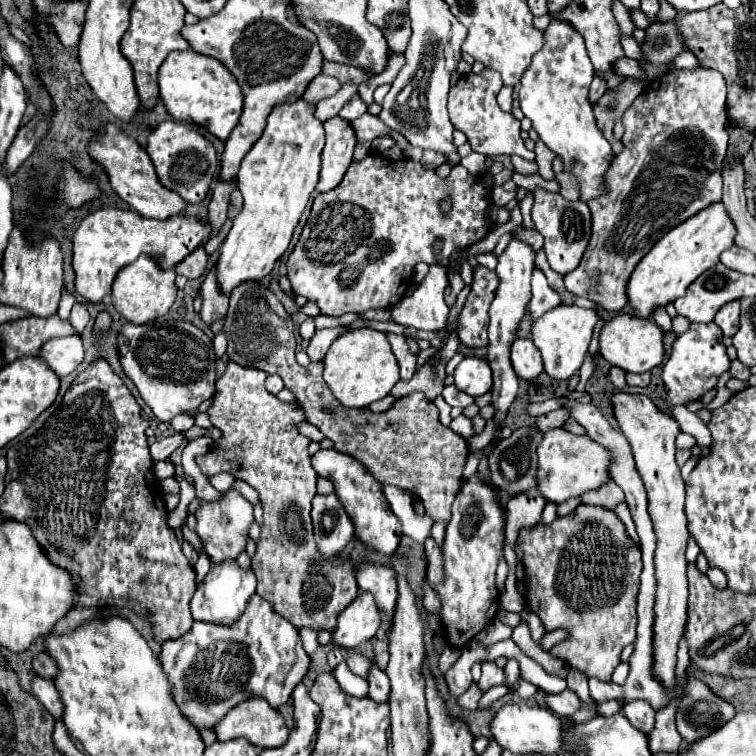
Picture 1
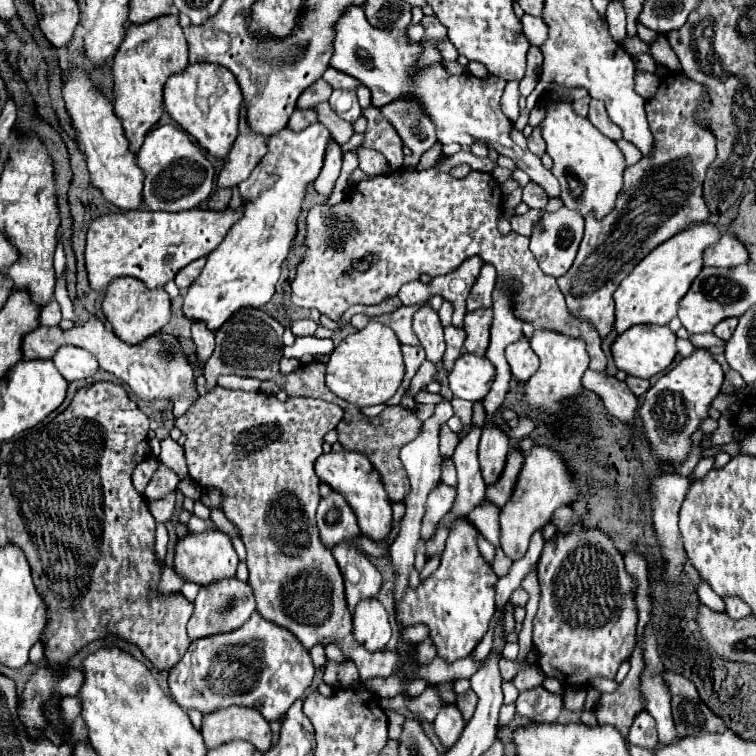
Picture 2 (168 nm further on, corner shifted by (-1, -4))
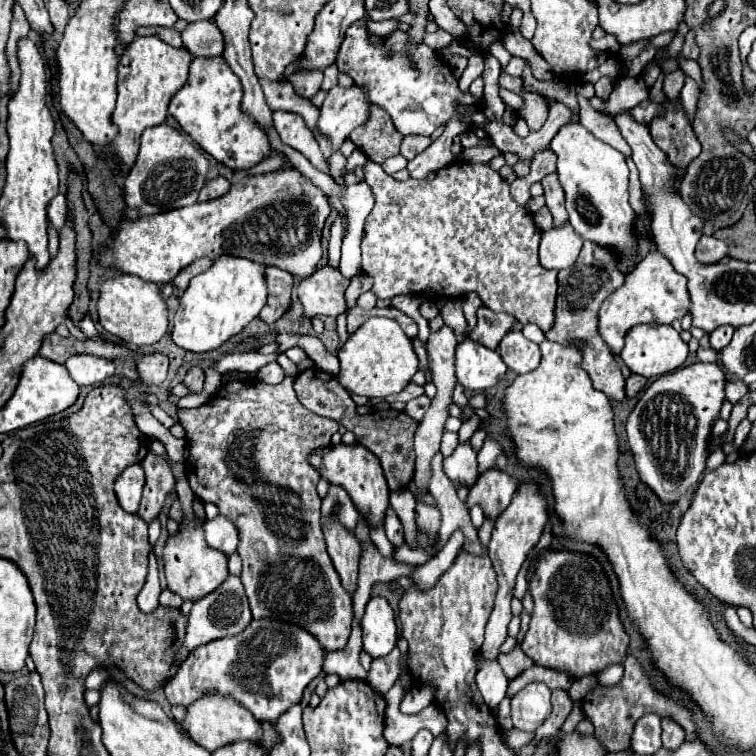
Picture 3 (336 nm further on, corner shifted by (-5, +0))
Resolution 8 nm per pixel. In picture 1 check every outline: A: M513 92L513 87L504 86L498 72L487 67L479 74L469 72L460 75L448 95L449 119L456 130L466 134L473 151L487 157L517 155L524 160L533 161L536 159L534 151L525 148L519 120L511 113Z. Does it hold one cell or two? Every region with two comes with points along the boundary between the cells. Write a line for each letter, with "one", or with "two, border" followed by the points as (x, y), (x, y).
A: two, border (503, 84), (496, 96), (497, 103), (502, 109), (510, 111)

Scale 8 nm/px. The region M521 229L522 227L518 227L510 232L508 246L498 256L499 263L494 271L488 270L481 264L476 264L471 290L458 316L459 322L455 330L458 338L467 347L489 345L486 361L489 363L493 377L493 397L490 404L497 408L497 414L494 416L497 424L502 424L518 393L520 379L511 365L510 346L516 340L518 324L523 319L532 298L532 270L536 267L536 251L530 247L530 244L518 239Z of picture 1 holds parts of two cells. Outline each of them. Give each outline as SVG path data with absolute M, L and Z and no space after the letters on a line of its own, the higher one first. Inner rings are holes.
M522 227L510 232L510 239L507 248L498 256L499 263L494 272L498 276L498 287L495 293L493 303L489 309L490 323L488 326L488 358L486 361L492 371L493 387L492 401L497 408L497 414L494 420L497 424L502 424L512 402L516 399L520 379L515 374L511 365L510 346L516 340L516 331L518 324L528 309L529 301L532 298L532 270L536 267L536 251L530 247L530 244L524 243L518 239L518 233Z
M476 264L469 296L458 316L458 338L467 347L488 345L489 309L498 287L498 276L481 264Z

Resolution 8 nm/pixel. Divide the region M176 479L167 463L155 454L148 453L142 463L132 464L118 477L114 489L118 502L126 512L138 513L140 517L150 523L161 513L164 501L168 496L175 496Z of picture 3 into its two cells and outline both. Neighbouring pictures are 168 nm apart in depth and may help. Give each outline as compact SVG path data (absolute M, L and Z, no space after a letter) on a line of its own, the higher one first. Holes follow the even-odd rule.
M148 453L142 460L145 470L143 496L137 513L150 523L161 513L168 496L175 496L176 479L167 463L155 454Z
M142 463L132 464L118 477L114 489L118 502L126 512L137 513L143 496L145 470Z

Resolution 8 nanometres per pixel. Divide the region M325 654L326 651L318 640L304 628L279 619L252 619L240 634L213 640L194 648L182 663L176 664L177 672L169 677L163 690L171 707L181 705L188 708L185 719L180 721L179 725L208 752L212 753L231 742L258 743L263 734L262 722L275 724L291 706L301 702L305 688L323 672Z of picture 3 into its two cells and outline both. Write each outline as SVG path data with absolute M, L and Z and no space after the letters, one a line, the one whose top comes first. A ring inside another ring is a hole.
M260 618L252 622L236 636L213 640L194 648L185 656L182 663L176 664L177 672L169 677L163 690L172 706L190 706L199 698L207 695L222 695L232 698L249 710L260 723L276 720L302 700L302 693L316 676L323 672L322 665L326 651L310 632L295 624L279 621L279 619Z
M207 695L199 698L190 706L187 706L187 715L179 722L182 729L190 733L190 737L200 746L212 753L217 748L231 744L231 742L247 741L258 743L262 738L262 724L256 720L253 714L243 708L242 704L222 695Z

